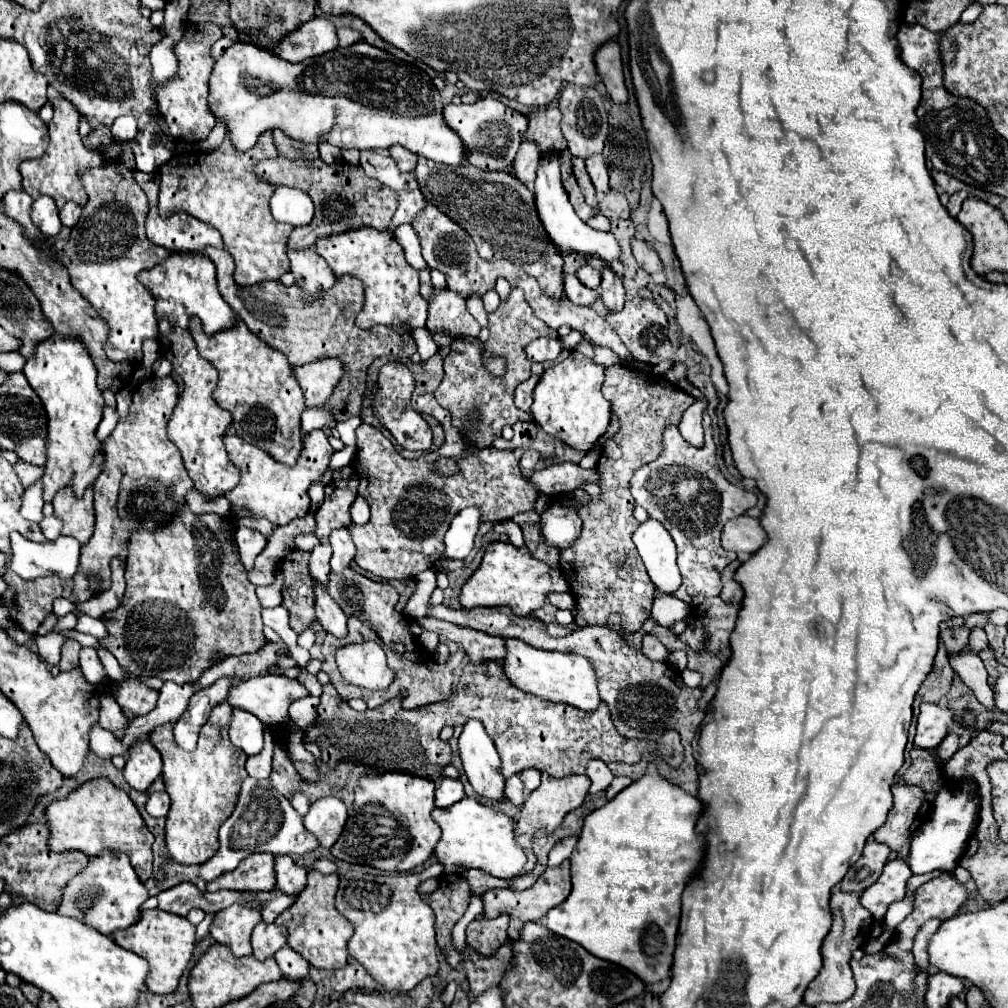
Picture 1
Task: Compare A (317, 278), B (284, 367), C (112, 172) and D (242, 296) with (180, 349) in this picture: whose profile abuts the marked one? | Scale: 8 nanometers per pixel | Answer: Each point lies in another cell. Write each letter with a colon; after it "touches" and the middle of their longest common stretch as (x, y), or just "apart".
A: apart
B: touches (217, 373)
C: touches (158, 329)
D: apart

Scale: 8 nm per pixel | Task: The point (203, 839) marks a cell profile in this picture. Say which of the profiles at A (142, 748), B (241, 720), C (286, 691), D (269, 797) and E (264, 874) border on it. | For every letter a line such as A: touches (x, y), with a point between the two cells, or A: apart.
A: touches (159, 753)
B: touches (231, 740)
C: touches (229, 705)
D: touches (224, 821)
E: apart

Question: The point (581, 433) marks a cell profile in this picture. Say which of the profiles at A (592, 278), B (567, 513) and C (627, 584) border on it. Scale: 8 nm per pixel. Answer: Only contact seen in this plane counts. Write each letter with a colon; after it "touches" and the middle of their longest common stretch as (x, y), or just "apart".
A: apart
B: apart
C: touches (602, 393)

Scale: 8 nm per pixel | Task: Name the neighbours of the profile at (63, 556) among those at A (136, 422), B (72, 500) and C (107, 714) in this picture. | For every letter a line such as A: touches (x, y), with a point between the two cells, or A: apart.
A: touches (78, 562)
B: touches (73, 537)
C: apart

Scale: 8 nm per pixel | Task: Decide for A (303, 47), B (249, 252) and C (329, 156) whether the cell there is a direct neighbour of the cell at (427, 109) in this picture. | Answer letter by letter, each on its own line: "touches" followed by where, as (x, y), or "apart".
A: touches (304, 59)
B: touches (247, 148)
C: touches (330, 143)

